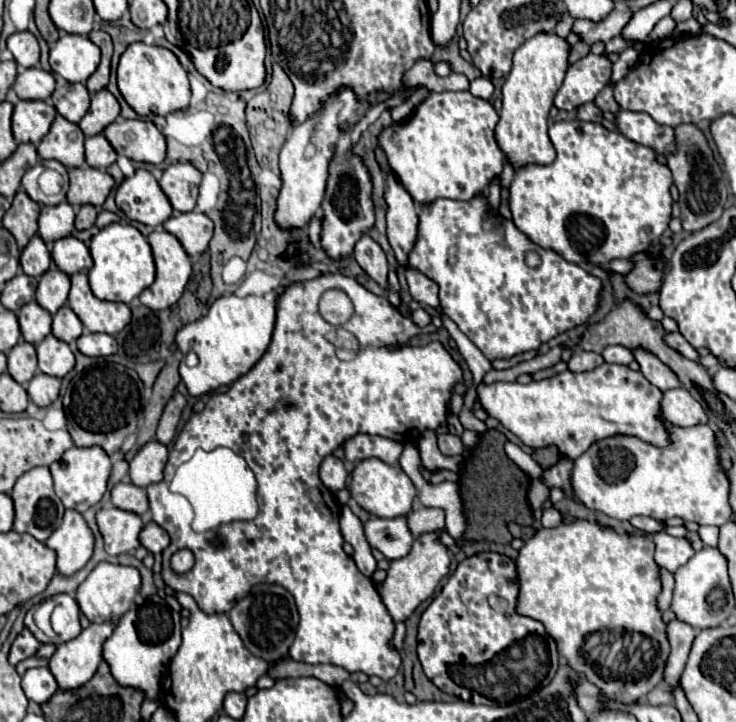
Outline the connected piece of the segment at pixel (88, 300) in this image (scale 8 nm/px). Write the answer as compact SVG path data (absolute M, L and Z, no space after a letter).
M75 273L71 277L69 307L81 319L83 327L93 333L117 335L131 323L131 309L125 303L101 301L91 293L87 273Z

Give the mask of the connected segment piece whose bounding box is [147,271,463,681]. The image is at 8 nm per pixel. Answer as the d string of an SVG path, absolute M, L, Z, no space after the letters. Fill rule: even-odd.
M325 271L317 279L295 281L287 285L277 301L275 331L265 355L247 375L237 379L229 391L215 397L211 395L205 409L191 415L169 452L163 481L147 487L151 517L171 537L171 545L163 551L163 581L175 591L189 593L205 613L229 613L239 599L249 595L253 583L281 585L295 597L301 617L295 641L289 647L291 659L309 665L331 663L347 669L349 673L361 671L365 675L377 675L383 681L395 677L401 665L399 651L391 643L395 635L395 621L389 615L377 587L373 589L373 581L357 573L355 561L341 547L341 505L321 483L319 465L327 455L331 455L357 433L381 435L407 445L415 443L415 431L417 439L421 439L427 429L435 431L449 417L453 387L463 383L461 367L437 339L429 341L427 345L409 343L417 335L431 333L437 333L435 325L415 327L415 323L403 317L385 297L373 295L353 277ZM327 289L341 289L353 301L355 313L343 325L343 329L353 333L361 345L353 361L337 359L335 349L325 339L325 333L335 329L317 311L319 297ZM179 549L189 549L195 555L193 569L181 575L171 569L171 557Z

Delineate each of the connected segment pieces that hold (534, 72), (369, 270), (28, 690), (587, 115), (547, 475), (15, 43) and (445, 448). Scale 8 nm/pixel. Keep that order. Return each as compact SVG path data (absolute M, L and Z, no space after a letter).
M549 31L527 39L513 55L513 69L503 85L503 109L497 123L497 143L501 143L501 151L515 167L525 163L543 165L555 159L555 151L547 135L547 115L569 69L569 51L571 47L567 39Z
M361 235L361 239L355 243L353 259L371 279L375 279L381 287L387 287L387 257L375 239L371 239L369 235Z
M45 667L29 669L23 675L23 691L25 691L25 695L31 701L39 703L39 705L47 703L57 693L57 689L59 689L59 685L57 685L53 673L49 669L45 669Z
M593 101L581 105L581 107L577 109L577 113L579 113L577 117L579 117L581 121L593 121L593 123L601 123L601 121L603 121L603 113L601 113L601 109L599 109Z
M561 457L561 461L559 461L557 465L553 465L551 469L547 469L547 471L543 473L543 483L545 483L547 487L561 487L565 493L571 493L569 471L571 471L571 463Z
M31 31L13 33L7 39L7 47L13 53L15 61L21 67L37 67L39 65L39 41Z
M438 434L438 446L444 455L457 456L461 455L464 445L459 437L452 434Z

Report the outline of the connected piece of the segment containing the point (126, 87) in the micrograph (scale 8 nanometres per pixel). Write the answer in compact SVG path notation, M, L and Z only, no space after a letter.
M131 43L121 55L121 61L117 67L117 83L125 101L141 117L147 117L147 115L165 117L173 111L181 111L189 107L191 89L189 89L187 71L181 67L179 59L169 49L163 49L157 45L145 45L145 43Z

